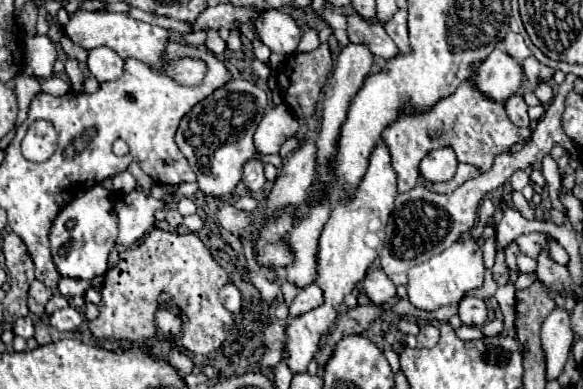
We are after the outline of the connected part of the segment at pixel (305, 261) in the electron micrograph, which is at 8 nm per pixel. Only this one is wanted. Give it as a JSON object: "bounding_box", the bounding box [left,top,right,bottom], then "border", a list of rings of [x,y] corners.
{"bounding_box":[278,202,330,288],"border":[[[328,202],[312,204],[302,220],[294,226],[288,242],[294,252],[294,262],[286,268],[278,268],[278,280],[290,280],[298,288],[304,288],[316,280],[316,250],[318,250],[318,236],[328,222],[330,206]]]}

